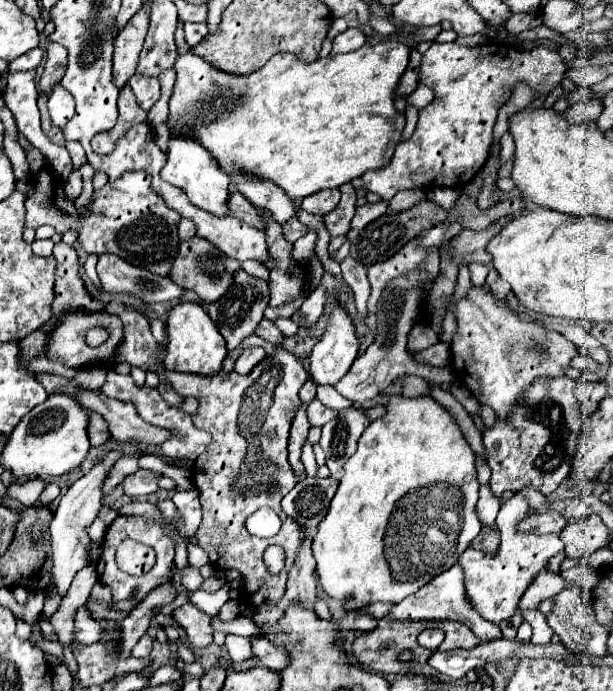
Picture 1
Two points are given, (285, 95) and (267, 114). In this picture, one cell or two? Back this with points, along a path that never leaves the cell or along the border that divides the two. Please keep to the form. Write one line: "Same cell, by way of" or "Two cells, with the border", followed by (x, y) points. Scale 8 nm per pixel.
Same cell, by way of (258, 100), (266, 113)

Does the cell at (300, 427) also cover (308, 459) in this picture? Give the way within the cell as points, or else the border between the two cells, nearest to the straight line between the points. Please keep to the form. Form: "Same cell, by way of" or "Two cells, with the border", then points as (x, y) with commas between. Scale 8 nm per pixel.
Two cells, with the border (304, 473), (305, 469), (303, 468), (303, 463), (301, 462), (301, 448), (303, 447), (303, 444), (307, 442)

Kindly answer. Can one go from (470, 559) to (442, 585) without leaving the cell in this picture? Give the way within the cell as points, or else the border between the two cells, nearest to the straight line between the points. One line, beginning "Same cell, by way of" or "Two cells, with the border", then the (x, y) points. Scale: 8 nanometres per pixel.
Two cells, with the border (458, 562), (464, 568), (465, 594), (468, 594), (469, 602), (484, 619), (498, 625)

